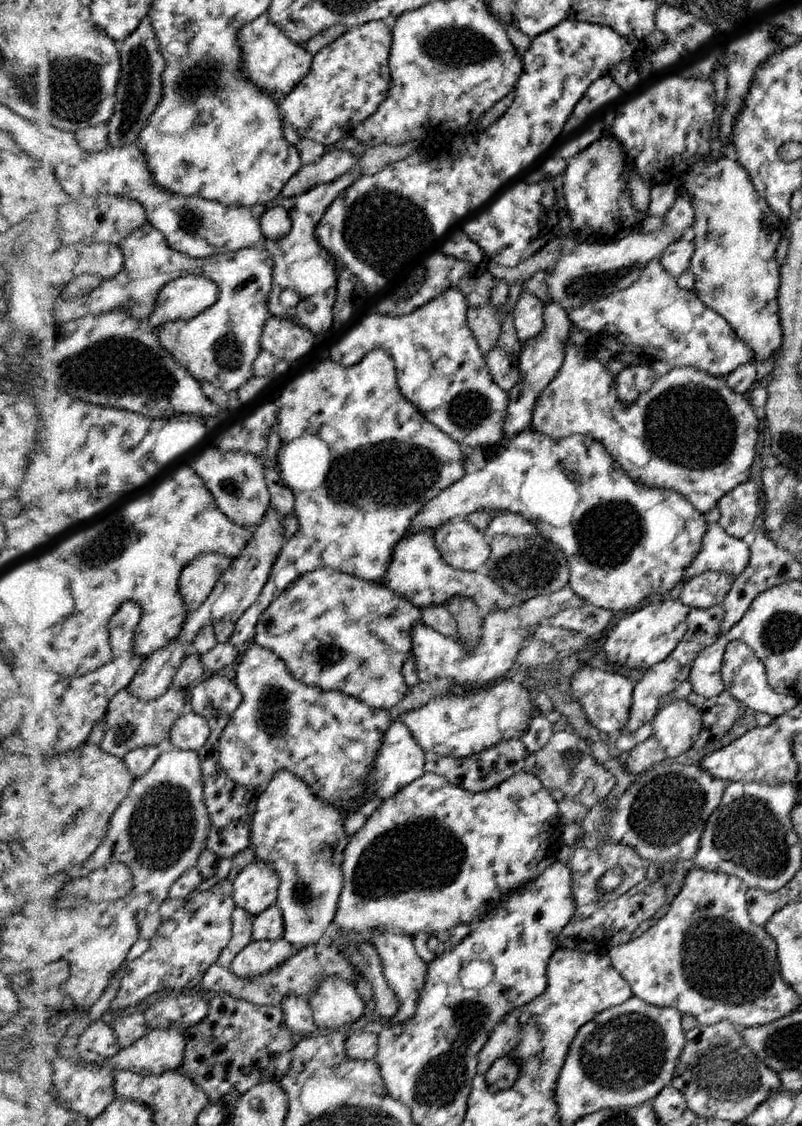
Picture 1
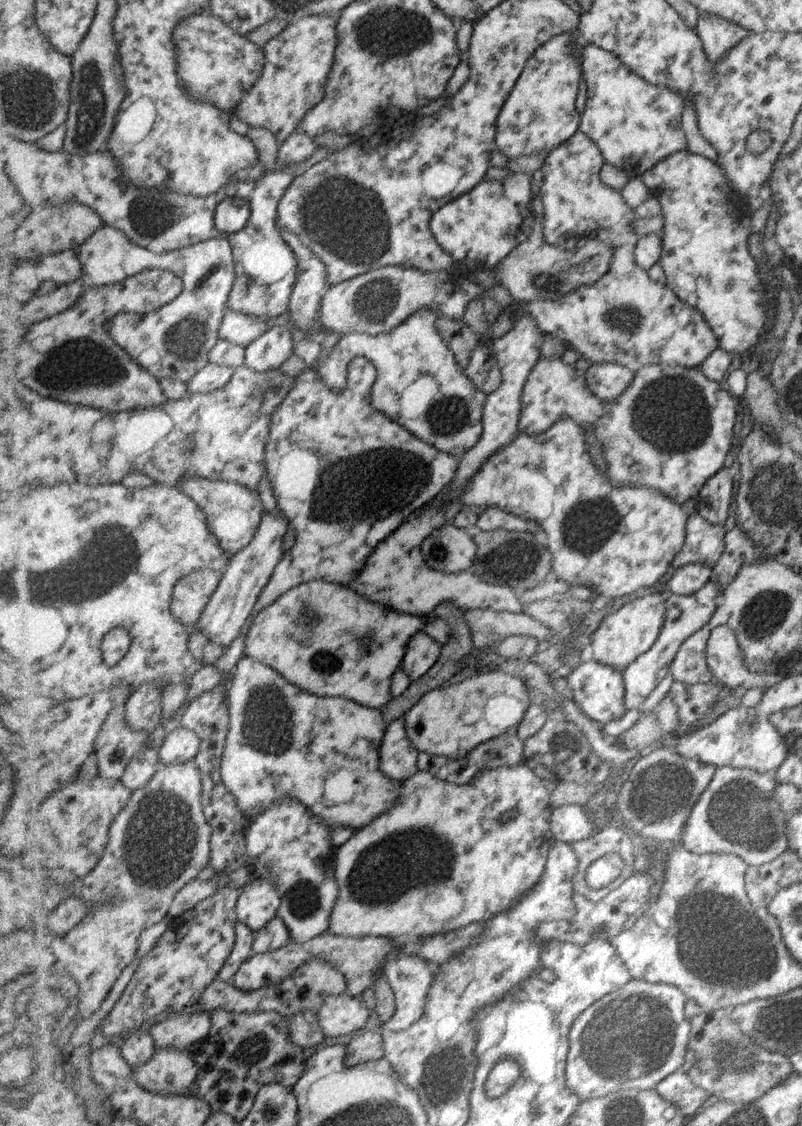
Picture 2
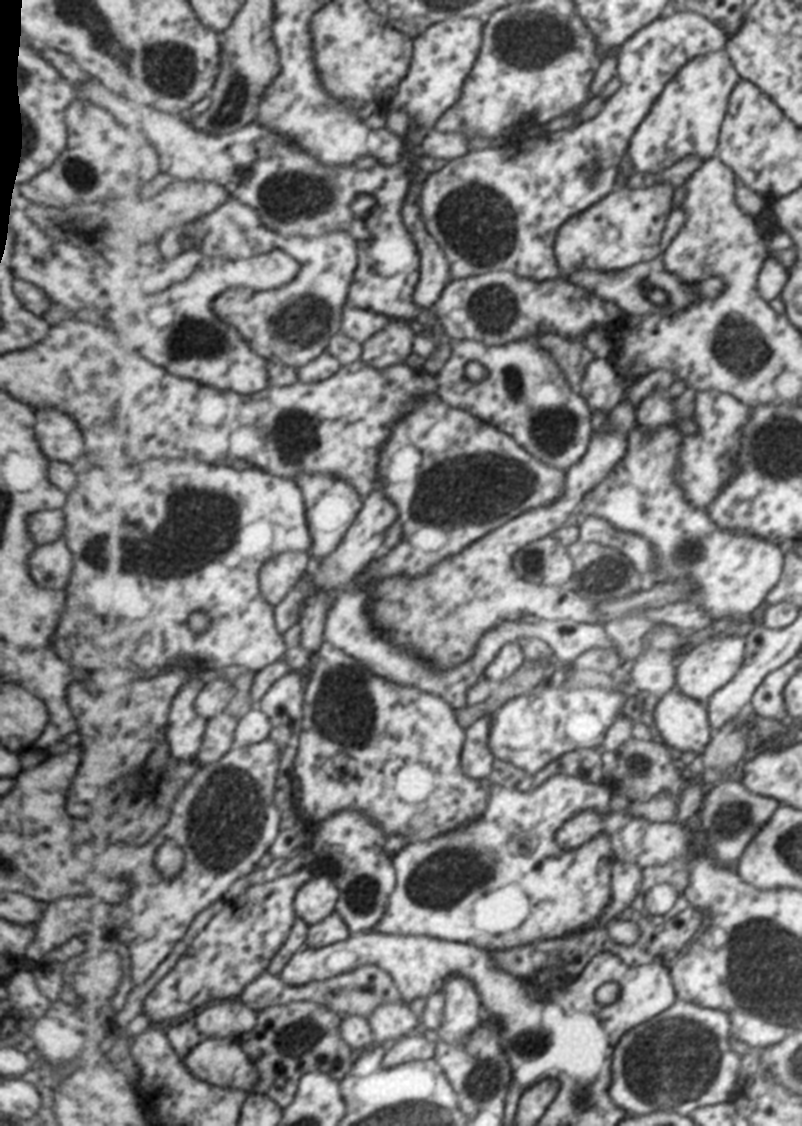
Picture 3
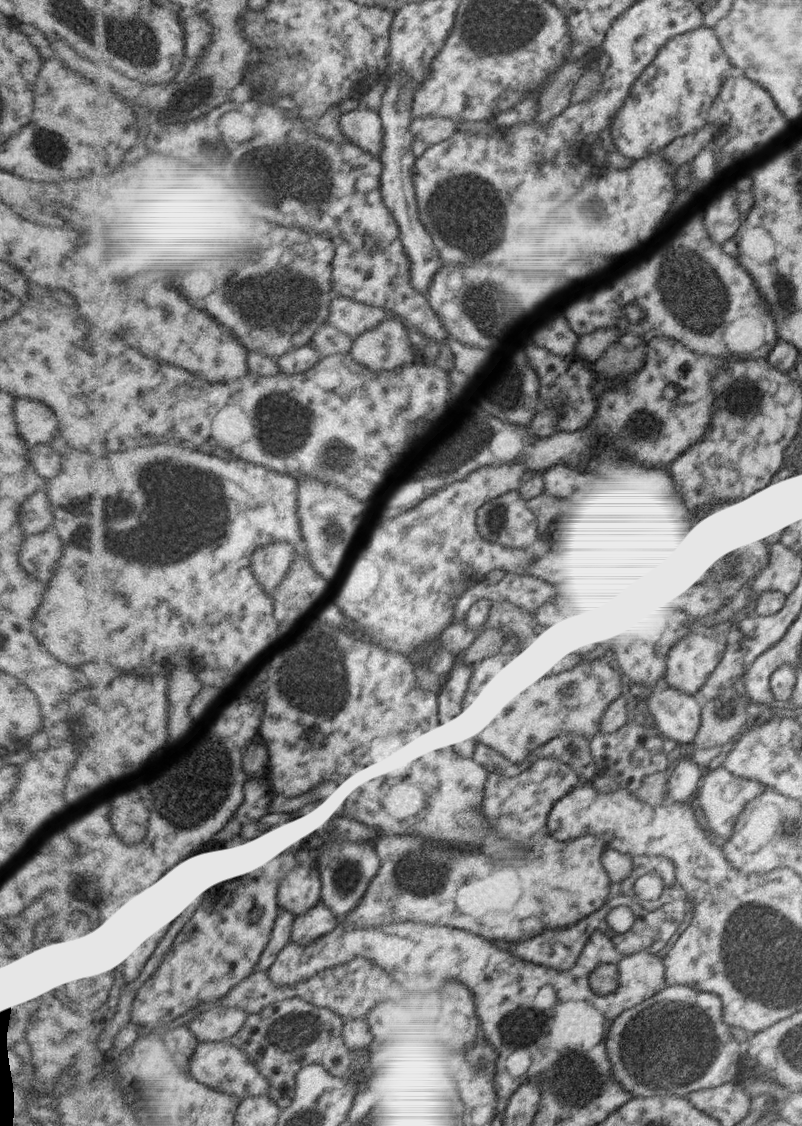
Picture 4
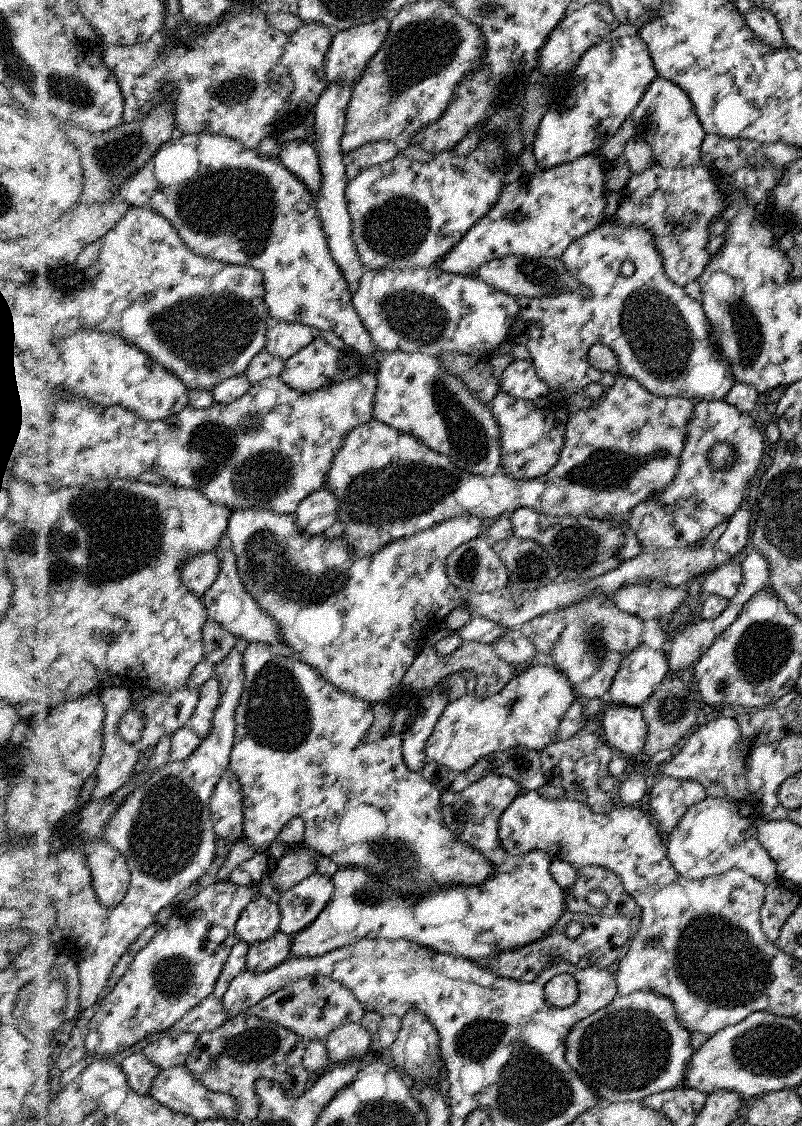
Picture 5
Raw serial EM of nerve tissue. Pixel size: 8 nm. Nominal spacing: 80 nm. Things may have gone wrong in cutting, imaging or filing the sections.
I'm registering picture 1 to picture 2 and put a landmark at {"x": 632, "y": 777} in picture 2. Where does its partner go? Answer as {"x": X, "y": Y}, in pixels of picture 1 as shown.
{"x": 640, "y": 791}

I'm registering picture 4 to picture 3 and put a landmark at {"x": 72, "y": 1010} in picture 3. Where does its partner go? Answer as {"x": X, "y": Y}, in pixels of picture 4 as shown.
{"x": 66, "y": 1007}

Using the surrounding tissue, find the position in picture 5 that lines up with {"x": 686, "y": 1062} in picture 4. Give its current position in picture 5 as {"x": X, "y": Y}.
{"x": 642, "y": 1068}

